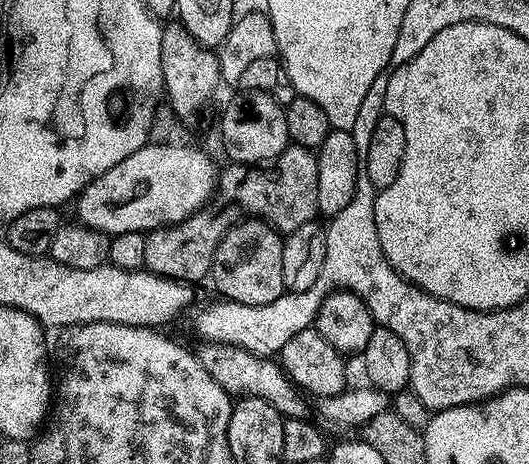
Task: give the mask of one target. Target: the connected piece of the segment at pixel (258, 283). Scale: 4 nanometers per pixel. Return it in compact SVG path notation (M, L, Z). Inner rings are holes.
M256 217L242 218L242 223L237 223L233 228L222 234L219 245L213 248L213 270L211 279L217 282L217 287L222 291L226 300L243 305L267 305L275 301L280 295L286 294L283 281L283 235L268 223L261 222Z

